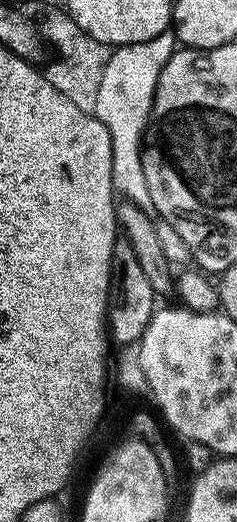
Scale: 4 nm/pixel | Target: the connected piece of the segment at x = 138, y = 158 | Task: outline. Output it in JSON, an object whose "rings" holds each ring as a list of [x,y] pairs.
{"rings":[[[169,30],[146,42],[121,44],[112,53],[105,66],[102,82],[98,88],[98,102],[95,115],[106,126],[112,143],[112,186],[123,199],[129,200],[148,217],[155,217],[154,202],[150,202],[150,190],[146,187],[146,174],[142,174],[142,154],[140,146],[148,115],[152,109],[152,99],[156,96],[158,78],[178,51],[175,31]]]}

